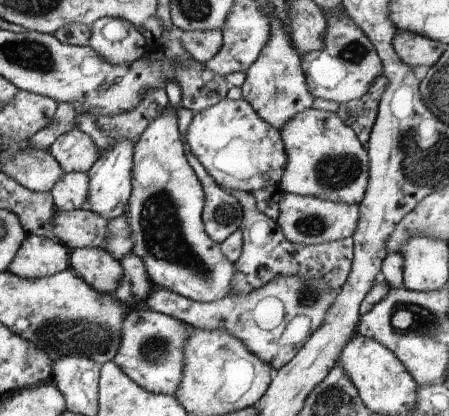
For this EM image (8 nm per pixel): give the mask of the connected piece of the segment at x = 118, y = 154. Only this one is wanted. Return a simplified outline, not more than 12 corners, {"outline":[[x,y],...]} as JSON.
{"outline":[[123,134],[89,172],[86,206],[109,220],[129,212],[135,135]]}

